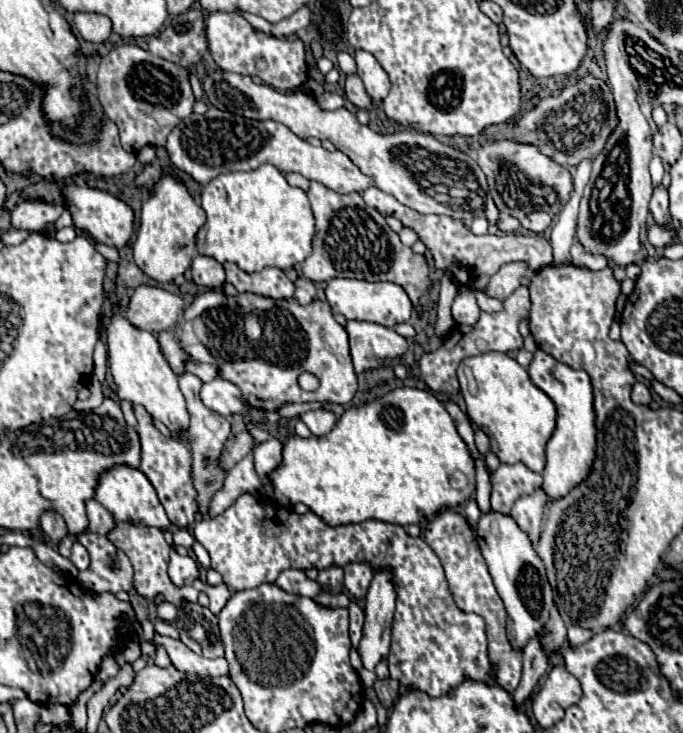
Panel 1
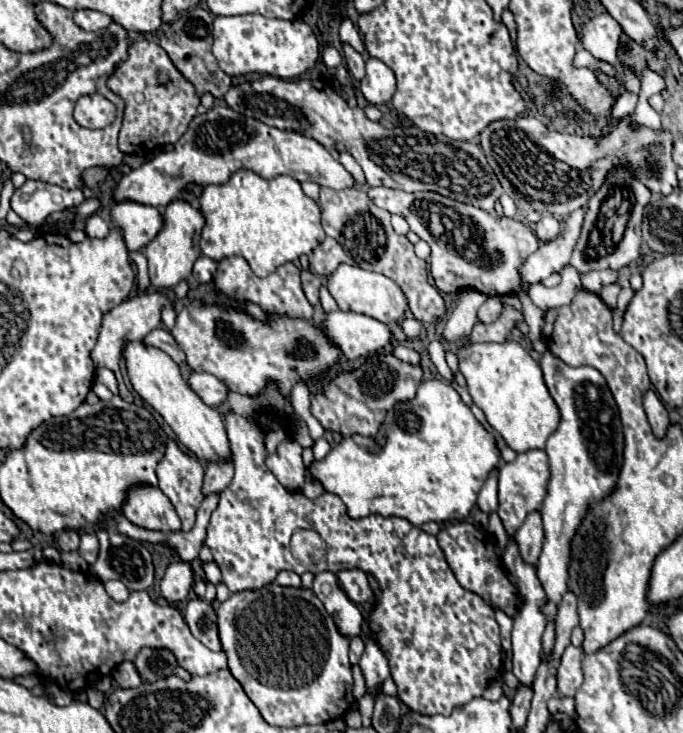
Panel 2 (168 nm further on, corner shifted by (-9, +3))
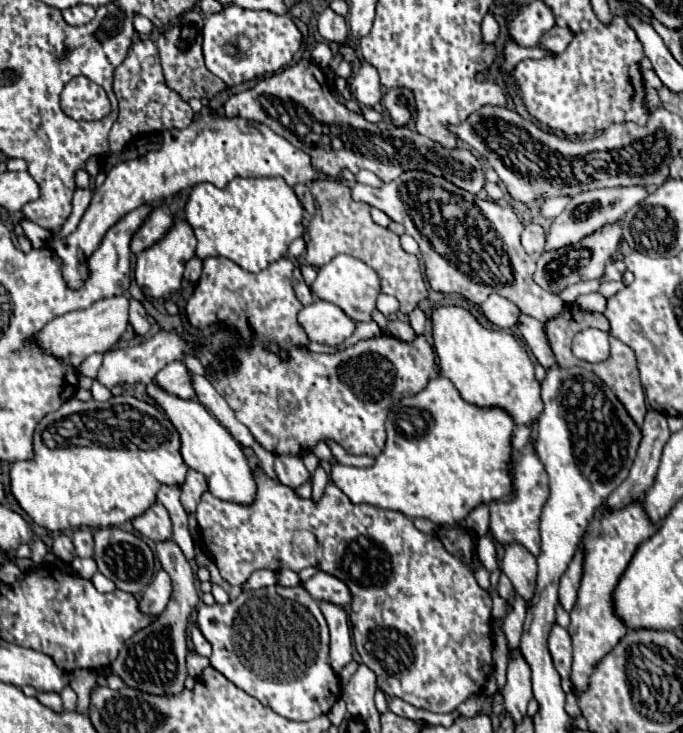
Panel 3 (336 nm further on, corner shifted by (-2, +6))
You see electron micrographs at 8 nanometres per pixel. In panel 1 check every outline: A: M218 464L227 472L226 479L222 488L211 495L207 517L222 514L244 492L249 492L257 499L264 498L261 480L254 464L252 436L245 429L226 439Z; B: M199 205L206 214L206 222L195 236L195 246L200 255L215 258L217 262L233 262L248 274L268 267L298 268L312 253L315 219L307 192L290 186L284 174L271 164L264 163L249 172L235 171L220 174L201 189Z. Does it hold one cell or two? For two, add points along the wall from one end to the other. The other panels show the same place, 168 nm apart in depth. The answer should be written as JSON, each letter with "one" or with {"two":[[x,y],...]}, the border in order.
{"A":{"two":[[252,451],[249,451],[242,457],[227,473]]},"B":"one"}

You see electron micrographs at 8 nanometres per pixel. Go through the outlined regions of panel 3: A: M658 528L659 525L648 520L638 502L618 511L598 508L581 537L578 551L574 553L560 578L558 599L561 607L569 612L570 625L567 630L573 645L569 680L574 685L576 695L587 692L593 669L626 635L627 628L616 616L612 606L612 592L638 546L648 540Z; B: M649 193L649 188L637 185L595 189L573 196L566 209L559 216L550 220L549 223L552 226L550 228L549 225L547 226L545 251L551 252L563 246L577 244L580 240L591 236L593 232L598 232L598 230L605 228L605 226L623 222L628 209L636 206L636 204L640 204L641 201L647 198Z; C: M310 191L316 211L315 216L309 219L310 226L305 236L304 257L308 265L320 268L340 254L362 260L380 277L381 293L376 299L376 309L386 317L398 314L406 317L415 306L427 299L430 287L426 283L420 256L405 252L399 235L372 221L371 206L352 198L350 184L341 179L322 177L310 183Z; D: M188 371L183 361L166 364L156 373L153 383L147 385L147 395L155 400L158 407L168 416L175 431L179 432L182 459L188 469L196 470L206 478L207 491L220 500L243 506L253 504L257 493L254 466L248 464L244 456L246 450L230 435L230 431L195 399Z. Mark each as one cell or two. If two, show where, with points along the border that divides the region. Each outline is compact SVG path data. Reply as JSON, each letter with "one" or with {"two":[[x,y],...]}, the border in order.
{"A":{"two":[[580,546],[583,551],[582,574],[575,601],[569,612]]},"B":"one","C":{"two":[[381,293],[388,293],[397,300],[399,313]]},"D":{"two":[[153,383],[173,395],[194,399]]}}

